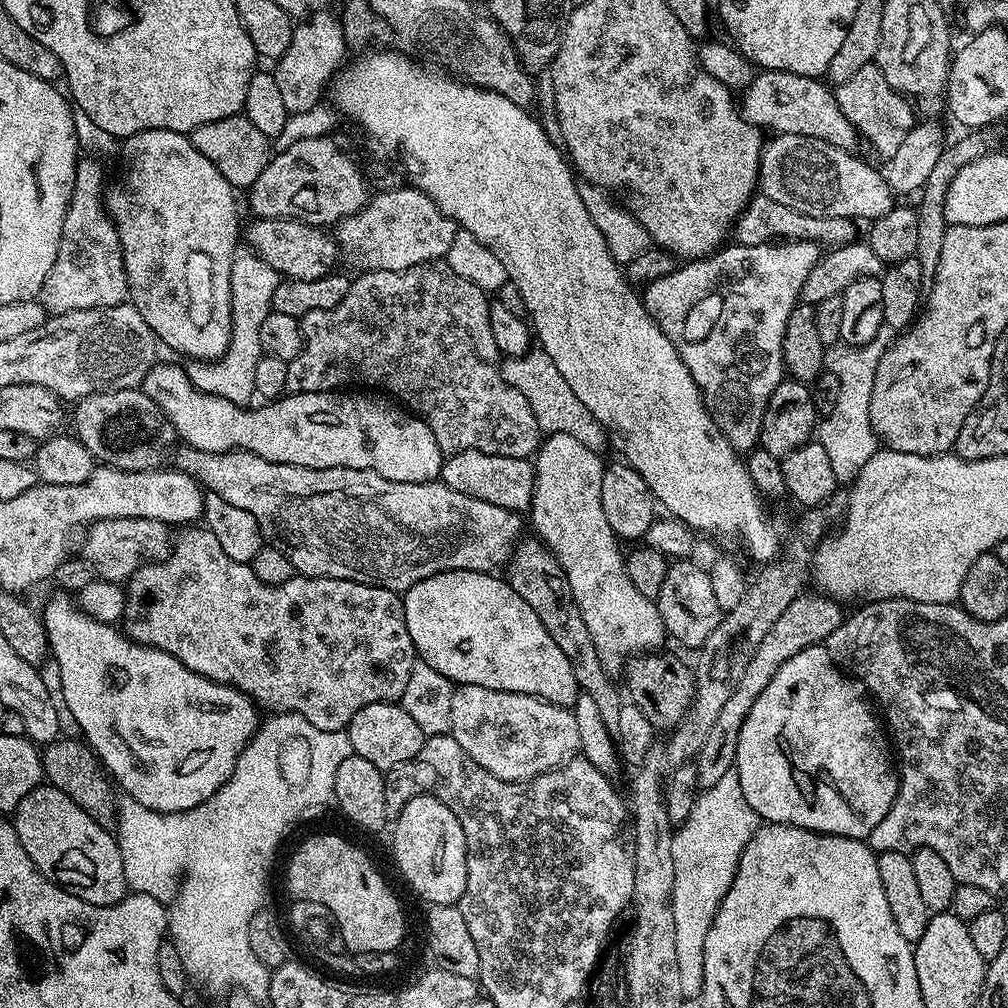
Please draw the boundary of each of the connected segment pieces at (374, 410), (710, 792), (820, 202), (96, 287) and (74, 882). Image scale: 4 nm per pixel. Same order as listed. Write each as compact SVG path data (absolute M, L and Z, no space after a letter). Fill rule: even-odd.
M163 362L153 364L152 369L146 374L142 390L158 405L158 407L161 408L161 410L163 410L169 422L174 426L177 437L179 437L179 439L189 448L197 448L198 450L206 450L207 452L231 452L233 450L243 450L246 452L252 452L256 456L266 458L275 464L293 464L294 466L302 466L303 468L364 468L368 472L377 472L382 478L390 478L394 482L410 482L411 484L439 480L440 471L442 470L442 466L446 459L445 453L440 451L440 447L434 438L434 434L430 430L430 426L426 426L426 422L421 420L419 416L413 414L411 411L405 410L399 403L393 402L384 394L355 396L354 393L348 392L352 390L294 392L291 394L285 394L271 402L261 403L261 408L252 408L253 406L241 406L234 402L230 402L221 396L215 396L209 392L203 392L202 389L196 387L196 385L192 383L191 375L189 375L187 371L183 372L183 370L176 364L163 364Z
M733 767L726 770L723 778L714 786L703 789L697 795L689 816L672 833L670 850L674 853L674 951L678 957L678 978L682 982L685 998L699 997L704 991L706 934L710 934L714 914L718 914L718 906L722 898L726 898L726 890L730 890L734 882L742 850L746 850L750 838L754 838L760 827L760 815L754 810L754 806L750 806L750 802L746 802L746 794L742 794L742 782L738 782L738 774Z
M798 134L773 135L765 143L760 153L760 179L758 188L763 195L774 198L774 202L782 202L782 206L790 206L790 210L798 210L811 216L826 218L859 218L875 222L879 216L885 216L894 206L894 194L886 182L883 171L879 167L871 168L864 160L859 160L849 149L830 146L830 142L822 142L818 138L802 138Z
M77 159L76 177L66 218L62 222L58 254L54 258L54 266L50 266L50 274L46 274L46 282L38 297L45 313L109 308L129 299L122 242L116 223L104 206L105 191L103 166L96 160Z
M47 782L30 790L30 794L18 802L14 823L34 866L38 866L46 878L67 888L70 894L98 906L117 904L129 895L119 839L109 829L98 826L98 822L62 790Z

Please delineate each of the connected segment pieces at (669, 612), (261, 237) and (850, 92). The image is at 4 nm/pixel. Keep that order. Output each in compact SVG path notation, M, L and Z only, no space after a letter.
M692 562L669 563L668 569L666 570L666 578L663 579L661 592L656 596L655 602L656 608L659 610L660 617L664 623L665 633L667 633L671 639L673 636L682 647L699 650L718 626L722 613L718 602L714 598L714 589L710 587L708 568L704 566L699 568L696 564L688 563Z
M253 219L253 224L246 228L247 247L256 253L262 262L266 262L280 273L281 277L322 278L333 271L338 261L338 245L323 227L315 224L304 224L301 220L261 220Z
M875 64L862 66L854 78L850 78L845 84L835 85L836 101L850 118L850 122L856 128L861 137L868 139L868 144L881 158L892 156L898 151L898 146L906 139L906 134L918 122L918 112L911 99L897 94L895 90L884 80L880 67Z

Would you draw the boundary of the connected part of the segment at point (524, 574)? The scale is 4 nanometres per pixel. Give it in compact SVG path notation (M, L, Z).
M536 538L523 539L517 545L516 551L508 564L508 581L515 593L538 615L542 626L550 638L554 639L558 648L565 654L566 660L570 662L570 670L574 673L575 681L578 682L581 691L589 694L590 698L597 703L598 714L606 725L606 730L615 735L619 723L621 706L624 703L621 691L614 688L609 673L607 673L598 658L598 652L594 647L593 638L586 630L585 622L582 620L581 611L570 594L569 582L561 569L556 558L543 543Z

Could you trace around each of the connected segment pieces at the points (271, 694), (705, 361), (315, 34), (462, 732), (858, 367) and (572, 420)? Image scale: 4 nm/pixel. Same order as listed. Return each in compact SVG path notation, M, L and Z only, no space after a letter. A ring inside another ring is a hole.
M192 526L175 537L172 555L159 562L144 564L126 581L128 594L128 610L126 613L126 635L131 640L136 640L145 648L157 648L182 662L194 674L202 674L210 678L215 684L229 684L239 692L244 692L252 697L261 709L272 708L273 713L296 712L306 718L318 730L327 732L342 732L347 729L350 718L362 710L362 706L383 704L385 702L399 701L400 695L406 690L406 681L410 679L410 670L418 663L416 647L410 638L410 630L406 630L406 614L401 593L392 592L388 588L381 588L378 584L359 584L353 580L339 580L325 576L293 575L291 580L281 584L264 584L254 574L251 564L234 562L229 558L226 550L218 543L218 538L209 532L207 527Z
M801 240L773 242L770 244L759 244L758 246L746 246L745 244L732 242L713 252L712 255L704 257L703 260L681 263L672 272L666 274L665 277L650 282L643 289L644 309L650 314L650 318L654 323L664 331L666 338L670 338L670 342L678 350L682 362L690 370L694 382L700 387L700 395L703 396L704 403L714 413L716 424L722 430L722 434L732 443L732 447L741 454L753 451L760 443L760 431L762 430L764 412L768 409L768 403L774 394L774 390L786 376L786 369L784 367L784 335L786 334L788 319L801 299L804 283L810 274L810 270L814 270L814 266L819 262L821 255L821 245L802 242Z
M316 12L312 17L310 16L300 22L305 22L305 24L297 23L293 27L289 49L274 64L278 90L282 94L286 110L290 114L310 110L316 104L321 103L325 99L326 89L334 75L345 63L346 45L341 17L336 14L331 16L328 12Z
M461 684L453 687L450 698L450 735L494 778L502 778L511 784L531 782L542 773L558 768L561 764L573 759L580 752L580 739L578 738L578 722L576 713L572 708L563 708L537 696L527 696L517 692L503 692L490 690L486 686Z
M864 344L861 348L840 346L832 351L827 353L826 368L829 373L836 376L844 392L841 392L840 407L836 408L832 420L819 421L818 436L824 439L821 444L822 450L826 450L830 458L830 466L834 469L836 481L851 482L878 450L878 437L876 431L872 429L868 413L871 394L868 391L868 372L874 372L872 364L878 366L876 352L880 352L880 348L871 348L869 344Z
M529 350L525 356L509 356L501 363L500 373L508 384L513 384L524 395L526 402L530 402L530 410L534 410L534 418L541 433L570 434L590 450L603 453L604 444L606 448L604 428L596 421L594 414L582 406L582 401L574 395L574 390L566 386L566 378L558 374L558 366L554 366L550 354L543 350Z

